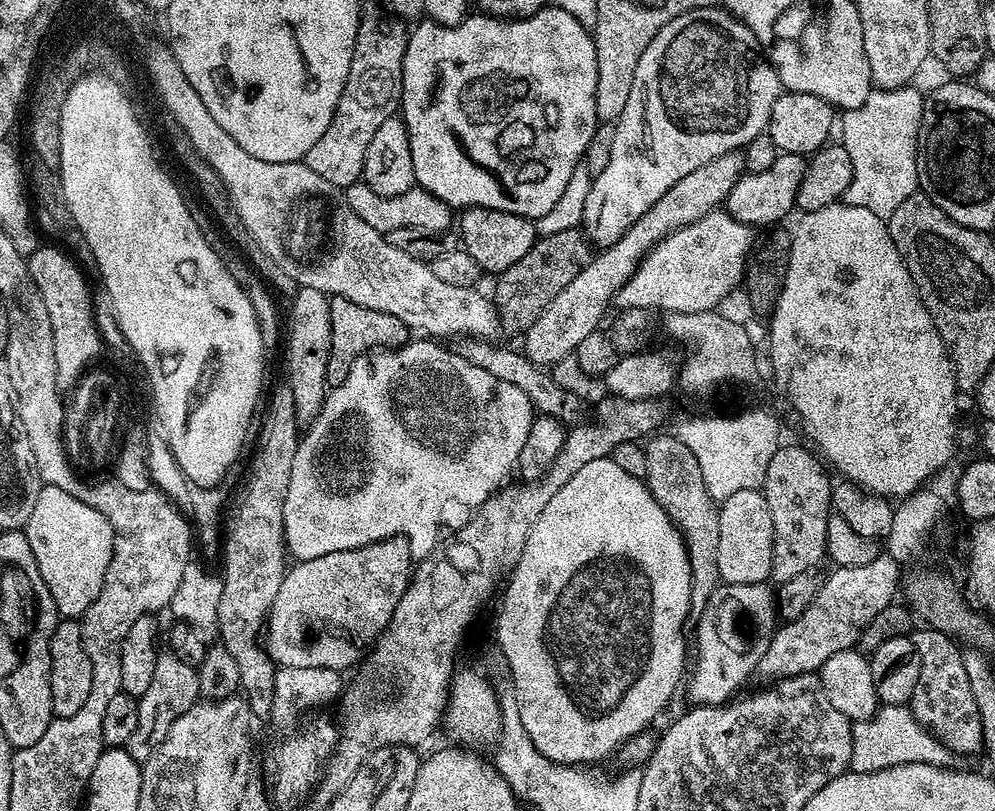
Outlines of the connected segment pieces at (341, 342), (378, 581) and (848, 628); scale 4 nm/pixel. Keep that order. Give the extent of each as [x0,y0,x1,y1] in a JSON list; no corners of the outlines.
[[326,296,410,389],[262,536,414,673],[756,554,900,682]]

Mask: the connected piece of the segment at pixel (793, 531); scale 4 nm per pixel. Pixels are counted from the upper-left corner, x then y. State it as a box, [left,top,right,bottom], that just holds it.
[762,443,834,585]

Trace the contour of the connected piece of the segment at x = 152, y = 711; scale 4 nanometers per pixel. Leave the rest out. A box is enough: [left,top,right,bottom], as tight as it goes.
[127,650,201,761]

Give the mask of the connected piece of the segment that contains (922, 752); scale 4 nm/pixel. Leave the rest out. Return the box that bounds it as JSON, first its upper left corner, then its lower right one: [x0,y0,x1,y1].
[852,707,950,772]

